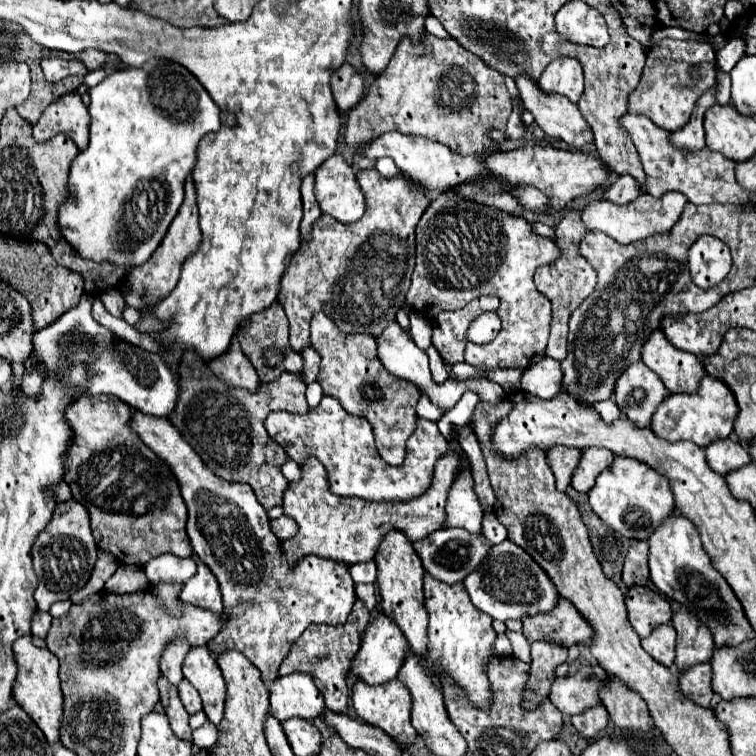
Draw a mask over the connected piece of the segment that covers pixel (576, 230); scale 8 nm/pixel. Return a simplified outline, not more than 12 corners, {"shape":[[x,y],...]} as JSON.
{"shape":[[577,207],[555,227],[561,257],[535,273],[553,303],[547,355],[563,361],[569,315],[595,289]]}

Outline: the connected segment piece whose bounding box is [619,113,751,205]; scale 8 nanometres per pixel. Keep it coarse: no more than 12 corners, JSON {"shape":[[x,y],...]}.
{"shape":[[645,115],[619,123],[647,173],[645,191],[691,203],[741,203],[735,161],[681,153]]}

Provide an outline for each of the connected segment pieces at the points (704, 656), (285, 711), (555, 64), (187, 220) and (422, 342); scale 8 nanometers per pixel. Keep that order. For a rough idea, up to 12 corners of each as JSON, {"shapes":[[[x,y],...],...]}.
{"shapes":[[[685,607],[673,615],[679,673],[709,663],[715,643]],[[307,673],[275,679],[271,715],[315,719],[325,701]],[[559,57],[539,77],[547,93],[577,103],[583,69],[575,57]],[[193,179],[163,245],[129,271],[123,299],[143,309],[167,297],[201,241]],[[409,313],[411,339],[419,349],[431,345],[431,321]]]}

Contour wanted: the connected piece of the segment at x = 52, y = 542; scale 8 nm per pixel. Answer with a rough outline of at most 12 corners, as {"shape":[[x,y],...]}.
{"shape":[[59,503],[31,557],[37,609],[69,599],[97,561],[87,509]]}

